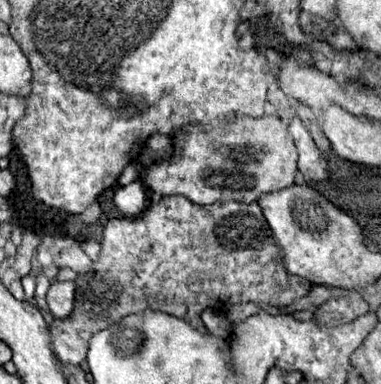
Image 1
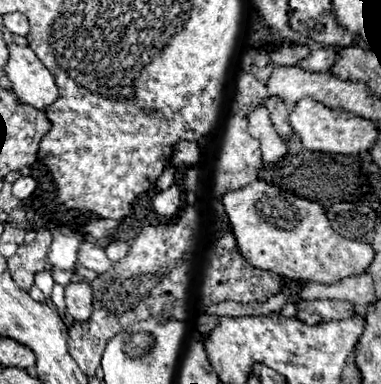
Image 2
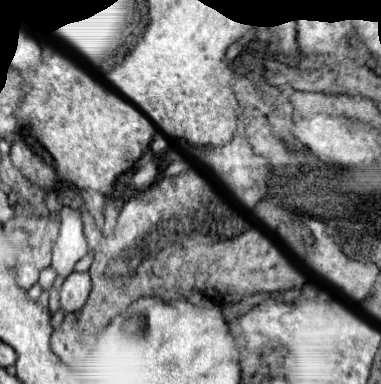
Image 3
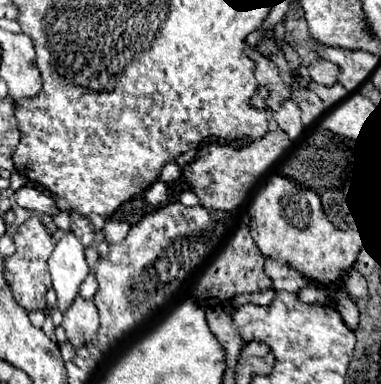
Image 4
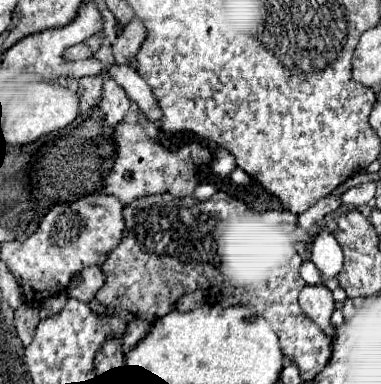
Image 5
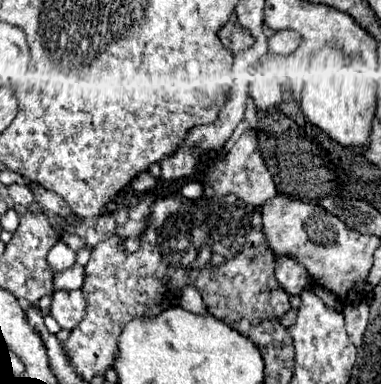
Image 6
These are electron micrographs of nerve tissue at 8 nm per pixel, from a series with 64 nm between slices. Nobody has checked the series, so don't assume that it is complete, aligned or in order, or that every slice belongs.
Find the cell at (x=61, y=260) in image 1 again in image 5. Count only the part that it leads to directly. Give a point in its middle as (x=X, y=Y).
(x=310, y=221)

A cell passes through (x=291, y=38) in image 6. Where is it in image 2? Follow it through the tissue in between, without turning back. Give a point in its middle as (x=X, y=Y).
(x=321, y=60)

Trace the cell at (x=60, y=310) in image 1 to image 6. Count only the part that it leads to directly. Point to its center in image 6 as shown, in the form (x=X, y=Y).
(x=69, y=307)

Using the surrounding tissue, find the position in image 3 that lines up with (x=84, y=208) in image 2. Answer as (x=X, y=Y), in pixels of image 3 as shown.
(x=80, y=185)

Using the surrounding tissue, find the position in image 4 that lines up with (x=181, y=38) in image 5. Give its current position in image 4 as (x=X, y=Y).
(x=207, y=52)

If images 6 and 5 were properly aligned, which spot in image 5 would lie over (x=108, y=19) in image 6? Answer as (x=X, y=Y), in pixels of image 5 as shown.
(x=269, y=16)

